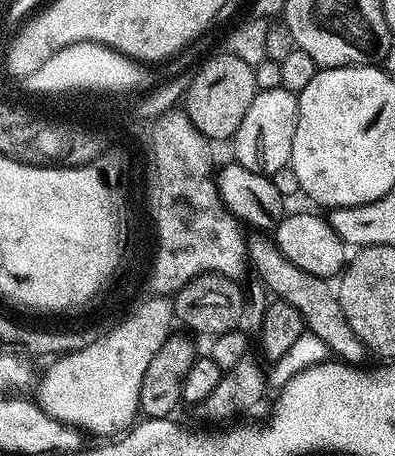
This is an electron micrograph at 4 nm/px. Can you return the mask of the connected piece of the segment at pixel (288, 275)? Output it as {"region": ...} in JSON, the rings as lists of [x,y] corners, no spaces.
{"region":[[[263,233],[252,235],[255,236],[250,236],[249,239],[249,263],[255,266],[260,281],[272,291],[271,295],[276,300],[283,300],[293,305],[294,309],[301,313],[306,330],[310,334],[321,337],[321,341],[325,341],[328,352],[336,360],[348,365],[362,364],[359,362],[365,357],[368,358],[369,352],[367,346],[357,337],[357,333],[353,333],[353,325],[345,321],[345,312],[341,310],[338,290],[332,284],[330,287],[327,284],[330,282],[324,276],[297,269],[293,261],[289,261],[280,253],[274,238]]]}

